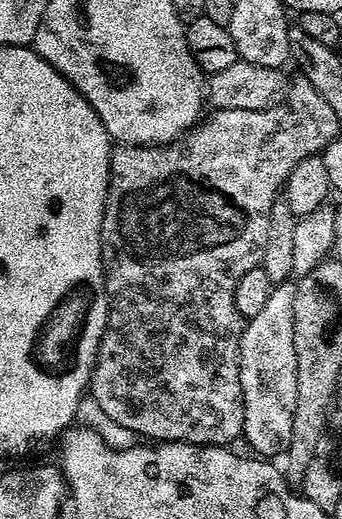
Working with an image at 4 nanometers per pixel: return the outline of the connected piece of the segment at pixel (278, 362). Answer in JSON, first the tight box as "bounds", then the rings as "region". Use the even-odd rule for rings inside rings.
{"bounds":[239,283,297,458],"region":[[[276,283],[265,306],[244,323],[243,337],[239,343],[239,377],[245,410],[242,439],[247,440],[248,446],[252,448],[248,449],[259,458],[282,457],[289,446],[289,437],[293,435],[293,410],[297,406],[297,354],[293,346],[294,297],[294,283]]]}

